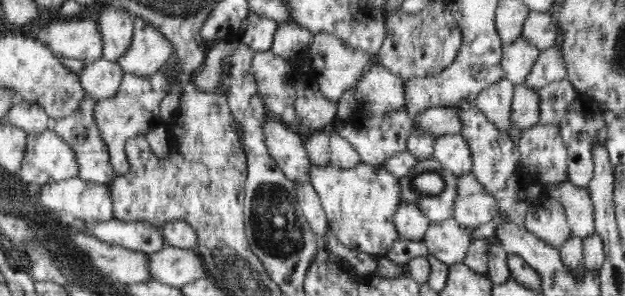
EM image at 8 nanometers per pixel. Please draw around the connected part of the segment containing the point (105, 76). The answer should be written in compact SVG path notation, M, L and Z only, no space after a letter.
M103 58L85 63L78 73L79 84L85 96L95 101L114 97L119 91L124 75L118 62Z

